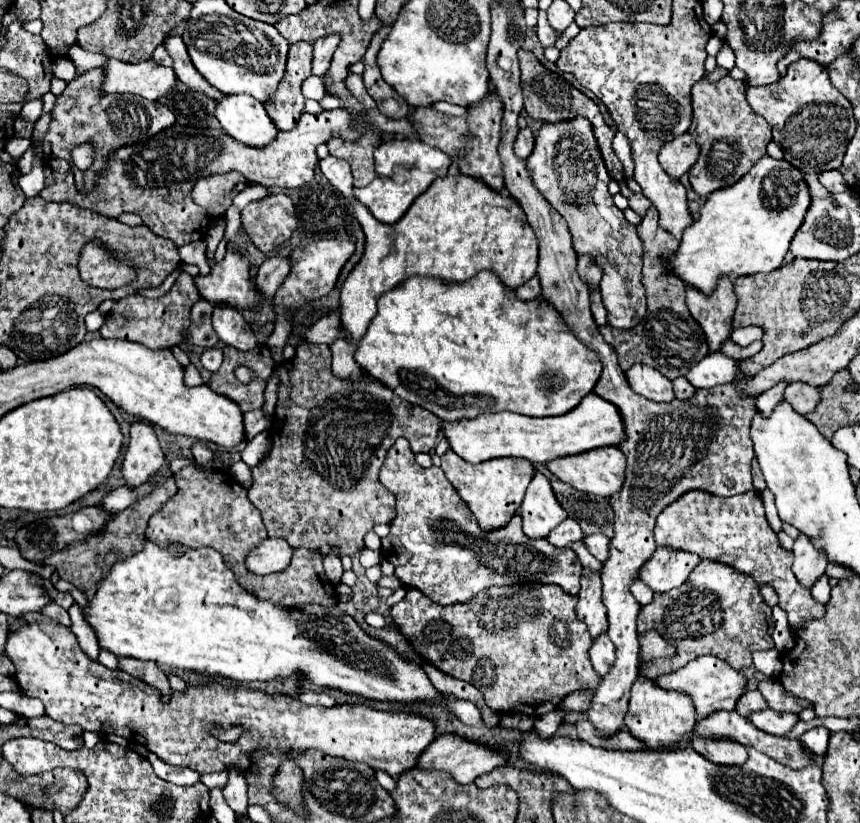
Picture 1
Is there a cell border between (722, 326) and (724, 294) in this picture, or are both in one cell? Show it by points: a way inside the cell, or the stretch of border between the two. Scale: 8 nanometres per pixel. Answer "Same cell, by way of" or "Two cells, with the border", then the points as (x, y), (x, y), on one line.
Same cell, by way of (725, 310)

